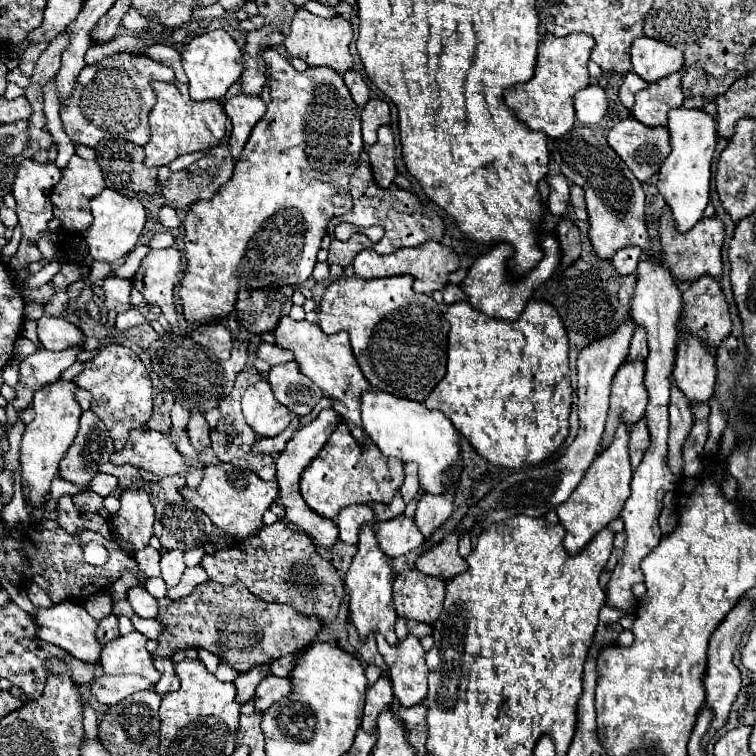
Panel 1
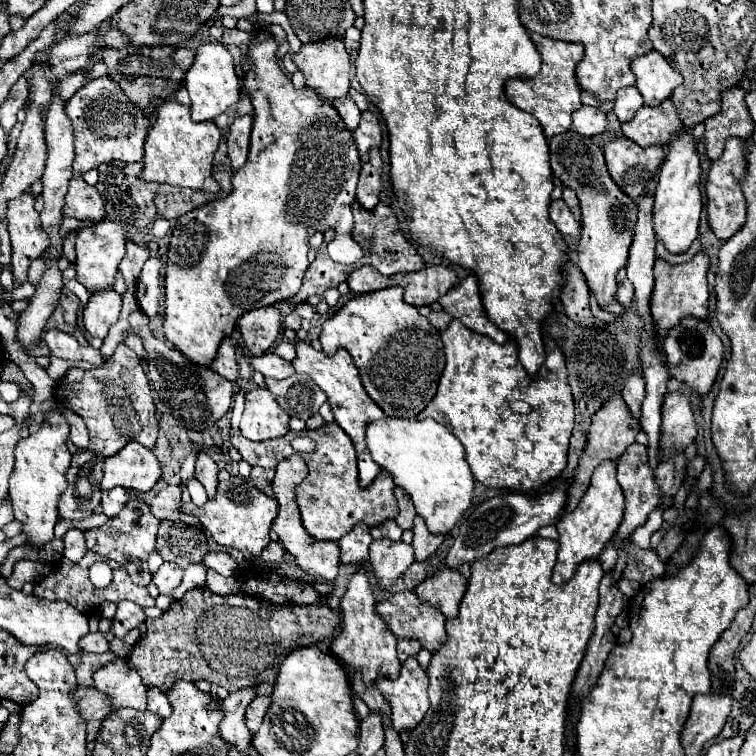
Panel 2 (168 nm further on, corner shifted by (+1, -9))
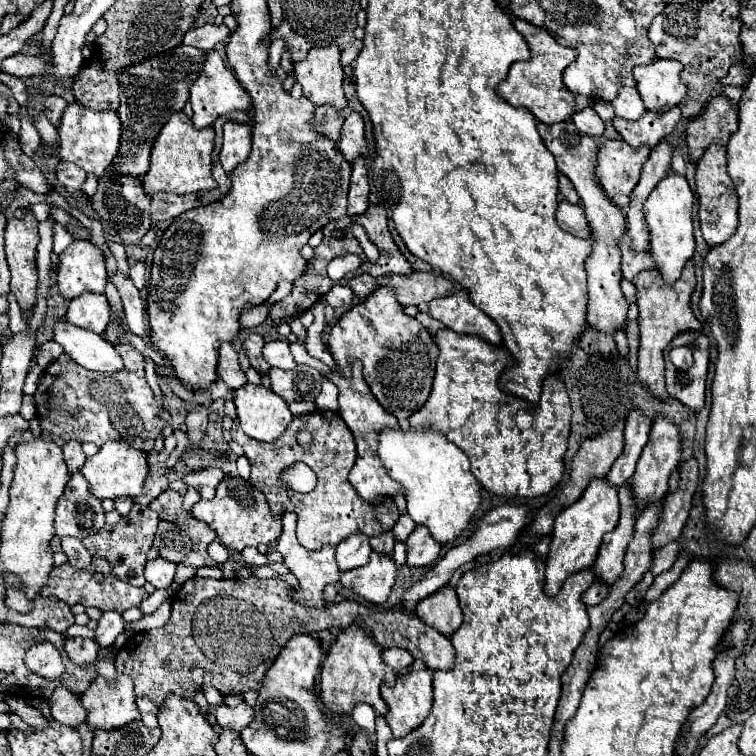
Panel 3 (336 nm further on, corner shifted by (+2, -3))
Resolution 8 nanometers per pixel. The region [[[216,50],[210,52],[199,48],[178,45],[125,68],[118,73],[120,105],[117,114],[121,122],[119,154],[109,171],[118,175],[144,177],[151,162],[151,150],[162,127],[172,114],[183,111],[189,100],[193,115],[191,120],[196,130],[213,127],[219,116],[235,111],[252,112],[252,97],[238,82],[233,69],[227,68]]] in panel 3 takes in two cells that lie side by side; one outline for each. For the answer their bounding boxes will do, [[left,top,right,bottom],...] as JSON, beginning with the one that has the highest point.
[[109,45,206,177],[189,50,252,130]]

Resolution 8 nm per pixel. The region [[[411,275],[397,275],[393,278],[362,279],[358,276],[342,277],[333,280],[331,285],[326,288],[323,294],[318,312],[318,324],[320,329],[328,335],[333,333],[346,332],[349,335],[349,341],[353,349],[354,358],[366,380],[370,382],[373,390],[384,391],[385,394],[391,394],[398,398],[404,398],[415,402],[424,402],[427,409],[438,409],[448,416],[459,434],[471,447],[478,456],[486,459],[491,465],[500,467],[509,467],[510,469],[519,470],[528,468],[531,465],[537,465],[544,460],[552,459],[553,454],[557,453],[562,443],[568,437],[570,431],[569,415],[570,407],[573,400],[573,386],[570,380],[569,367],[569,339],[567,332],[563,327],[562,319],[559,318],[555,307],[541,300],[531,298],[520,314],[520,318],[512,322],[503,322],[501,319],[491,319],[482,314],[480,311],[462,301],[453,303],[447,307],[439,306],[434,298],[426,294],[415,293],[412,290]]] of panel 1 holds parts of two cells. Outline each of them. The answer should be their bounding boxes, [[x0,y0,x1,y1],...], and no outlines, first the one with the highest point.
[[318,275,449,402],[424,298,573,470]]

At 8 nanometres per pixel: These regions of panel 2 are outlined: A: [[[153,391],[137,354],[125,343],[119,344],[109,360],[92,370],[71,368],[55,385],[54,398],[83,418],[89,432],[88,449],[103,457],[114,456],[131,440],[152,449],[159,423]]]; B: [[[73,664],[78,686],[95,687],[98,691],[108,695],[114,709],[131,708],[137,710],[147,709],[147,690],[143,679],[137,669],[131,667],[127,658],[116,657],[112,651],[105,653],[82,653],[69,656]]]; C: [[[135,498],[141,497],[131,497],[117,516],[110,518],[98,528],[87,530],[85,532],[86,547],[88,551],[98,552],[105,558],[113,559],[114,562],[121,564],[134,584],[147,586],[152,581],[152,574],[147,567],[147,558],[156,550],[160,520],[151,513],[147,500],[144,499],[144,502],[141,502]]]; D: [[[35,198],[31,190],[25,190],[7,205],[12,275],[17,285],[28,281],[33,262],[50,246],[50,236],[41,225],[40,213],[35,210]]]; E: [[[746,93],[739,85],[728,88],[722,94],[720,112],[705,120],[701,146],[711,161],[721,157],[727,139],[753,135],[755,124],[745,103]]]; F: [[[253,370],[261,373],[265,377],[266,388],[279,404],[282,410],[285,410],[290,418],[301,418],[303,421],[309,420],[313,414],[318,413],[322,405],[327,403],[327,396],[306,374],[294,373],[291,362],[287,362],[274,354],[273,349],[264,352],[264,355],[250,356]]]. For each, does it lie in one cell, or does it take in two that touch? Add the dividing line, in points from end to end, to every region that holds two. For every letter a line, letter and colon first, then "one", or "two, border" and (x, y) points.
A: one
B: two, border (116, 659), (109, 660), (94, 673), (92, 676), (94, 686)
C: one
D: one
E: one
F: two, border (293, 374), (281, 379), (265, 378)

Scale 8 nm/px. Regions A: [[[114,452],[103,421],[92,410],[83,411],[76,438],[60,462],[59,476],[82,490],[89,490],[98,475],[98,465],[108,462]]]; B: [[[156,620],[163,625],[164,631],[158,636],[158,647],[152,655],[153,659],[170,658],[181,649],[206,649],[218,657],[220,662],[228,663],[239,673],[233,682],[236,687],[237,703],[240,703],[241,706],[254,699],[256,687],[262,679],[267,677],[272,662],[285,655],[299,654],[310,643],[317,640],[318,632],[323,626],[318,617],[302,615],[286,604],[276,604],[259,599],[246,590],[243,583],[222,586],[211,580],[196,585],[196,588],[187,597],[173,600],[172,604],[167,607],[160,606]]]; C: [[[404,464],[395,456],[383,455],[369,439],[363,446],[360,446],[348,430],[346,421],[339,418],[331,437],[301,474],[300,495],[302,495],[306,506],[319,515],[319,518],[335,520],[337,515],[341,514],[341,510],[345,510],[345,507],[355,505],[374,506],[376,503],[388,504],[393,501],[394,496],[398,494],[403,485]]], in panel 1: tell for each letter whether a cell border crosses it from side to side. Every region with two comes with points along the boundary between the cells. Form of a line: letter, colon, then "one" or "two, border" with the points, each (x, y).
A: one
B: two, border (269, 664), (257, 664), (239, 674)
C: one

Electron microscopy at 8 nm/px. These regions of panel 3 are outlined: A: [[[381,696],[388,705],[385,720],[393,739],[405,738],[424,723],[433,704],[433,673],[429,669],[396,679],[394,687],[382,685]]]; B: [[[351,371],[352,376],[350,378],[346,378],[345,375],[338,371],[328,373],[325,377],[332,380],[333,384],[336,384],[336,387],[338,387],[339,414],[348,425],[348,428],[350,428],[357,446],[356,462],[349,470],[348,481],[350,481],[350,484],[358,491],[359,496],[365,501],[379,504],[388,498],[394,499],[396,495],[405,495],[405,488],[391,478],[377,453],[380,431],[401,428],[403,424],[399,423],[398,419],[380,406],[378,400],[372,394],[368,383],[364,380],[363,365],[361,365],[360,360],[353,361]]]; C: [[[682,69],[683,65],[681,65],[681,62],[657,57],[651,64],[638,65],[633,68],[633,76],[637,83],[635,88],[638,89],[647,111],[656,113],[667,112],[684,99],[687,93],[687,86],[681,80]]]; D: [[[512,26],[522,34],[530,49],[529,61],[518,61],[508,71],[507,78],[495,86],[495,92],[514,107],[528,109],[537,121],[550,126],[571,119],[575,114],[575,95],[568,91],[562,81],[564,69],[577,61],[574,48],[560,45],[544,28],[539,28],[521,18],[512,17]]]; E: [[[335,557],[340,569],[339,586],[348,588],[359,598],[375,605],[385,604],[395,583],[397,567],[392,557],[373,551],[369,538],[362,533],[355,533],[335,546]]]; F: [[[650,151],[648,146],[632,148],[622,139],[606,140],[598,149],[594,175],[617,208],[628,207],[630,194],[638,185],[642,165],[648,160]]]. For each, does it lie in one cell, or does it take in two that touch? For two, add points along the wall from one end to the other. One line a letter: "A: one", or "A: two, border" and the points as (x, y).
A: one
B: one
C: one
D: one
E: two, border (373, 551), (363, 566), (348, 569), (341, 573)
F: one

